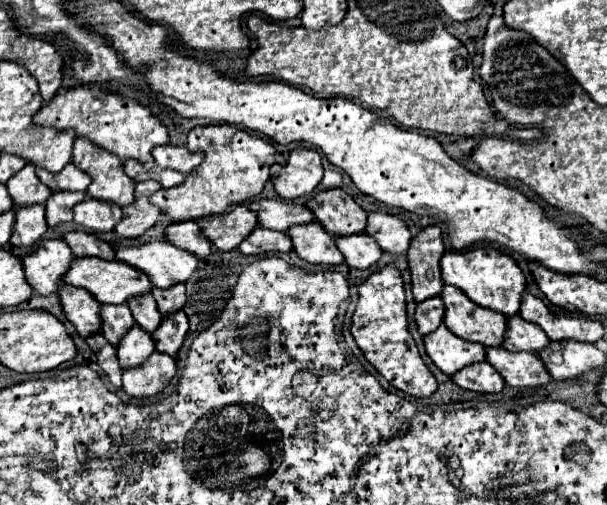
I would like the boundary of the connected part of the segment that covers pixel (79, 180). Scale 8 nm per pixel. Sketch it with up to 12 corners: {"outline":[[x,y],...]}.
{"outline":[[72,162],[62,172],[36,170],[52,190],[80,190],[90,186],[90,176]]}

